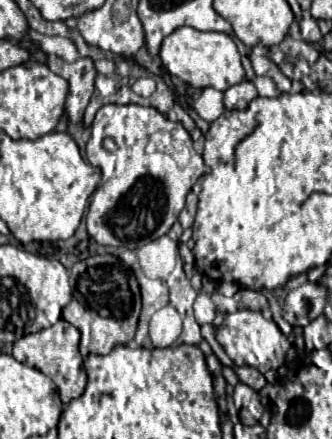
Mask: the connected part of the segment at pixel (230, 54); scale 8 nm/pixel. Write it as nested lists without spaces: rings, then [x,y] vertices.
[[[180,27],[162,41],[160,59],[170,75],[178,77],[180,81],[184,81],[186,85],[196,87],[196,89],[214,87],[218,91],[226,91],[228,87],[244,81],[240,53],[238,53],[232,37],[228,37],[226,33],[196,31],[192,27]]]

